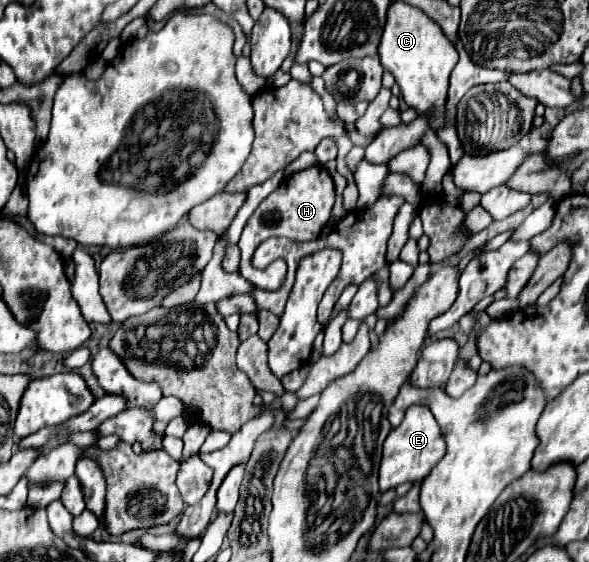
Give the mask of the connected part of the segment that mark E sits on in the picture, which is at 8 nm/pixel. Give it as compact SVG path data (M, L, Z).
M411 405L405 413L403 423L389 433L383 443L383 459L379 467L379 489L385 493L387 489L395 489L405 481L421 481L445 455L445 441L441 437L439 425L431 411L421 405Z

